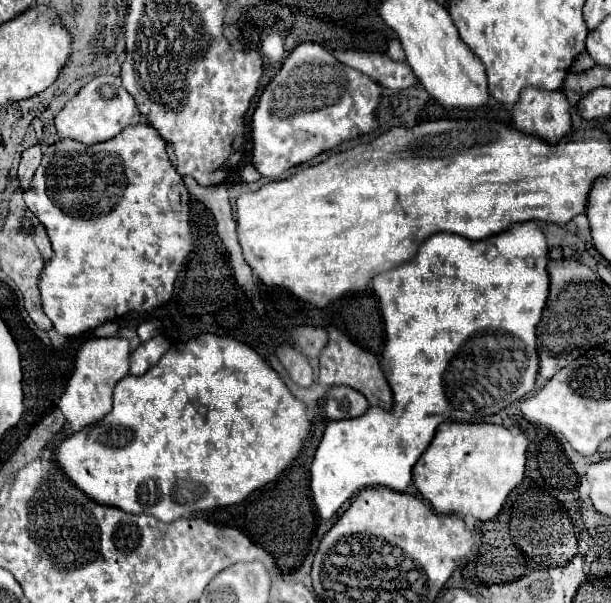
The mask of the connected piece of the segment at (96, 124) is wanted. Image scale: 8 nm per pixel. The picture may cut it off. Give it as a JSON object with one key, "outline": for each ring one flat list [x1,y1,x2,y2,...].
{"outline":[[103,75,89,81,71,101,67,101,67,105,55,117,57,131,65,139,75,139,85,145,109,141,125,127,137,125,139,121,141,121,141,113,137,111,133,97,123,89,121,77,115,77,115,75]]}

